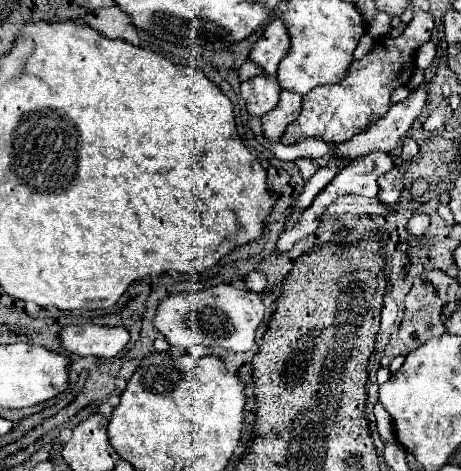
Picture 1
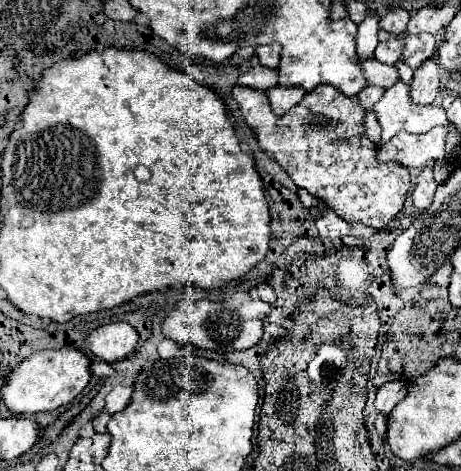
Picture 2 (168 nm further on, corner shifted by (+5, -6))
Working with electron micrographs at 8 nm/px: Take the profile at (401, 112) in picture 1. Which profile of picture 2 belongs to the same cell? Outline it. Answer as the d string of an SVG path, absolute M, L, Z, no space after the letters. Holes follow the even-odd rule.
M428 58L422 66L414 70L414 82L410 90L412 102L422 106L434 104L438 90L440 90L440 68L432 58Z

